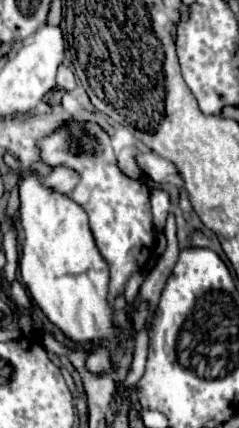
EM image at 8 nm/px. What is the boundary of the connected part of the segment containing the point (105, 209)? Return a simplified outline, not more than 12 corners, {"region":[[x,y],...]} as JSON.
{"region":[[67,126],[38,142],[80,172],[72,192],[110,266],[108,302],[154,255],[150,190],[110,138],[72,152]]}

